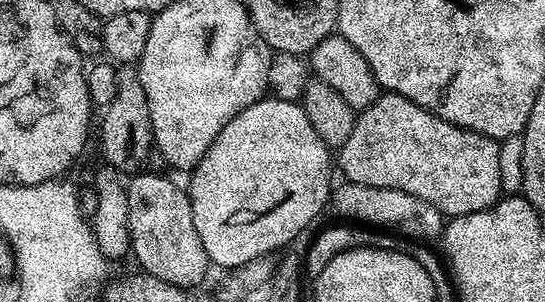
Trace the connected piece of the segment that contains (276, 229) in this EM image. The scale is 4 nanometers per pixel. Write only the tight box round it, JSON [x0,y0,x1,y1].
[186,97,334,269]

